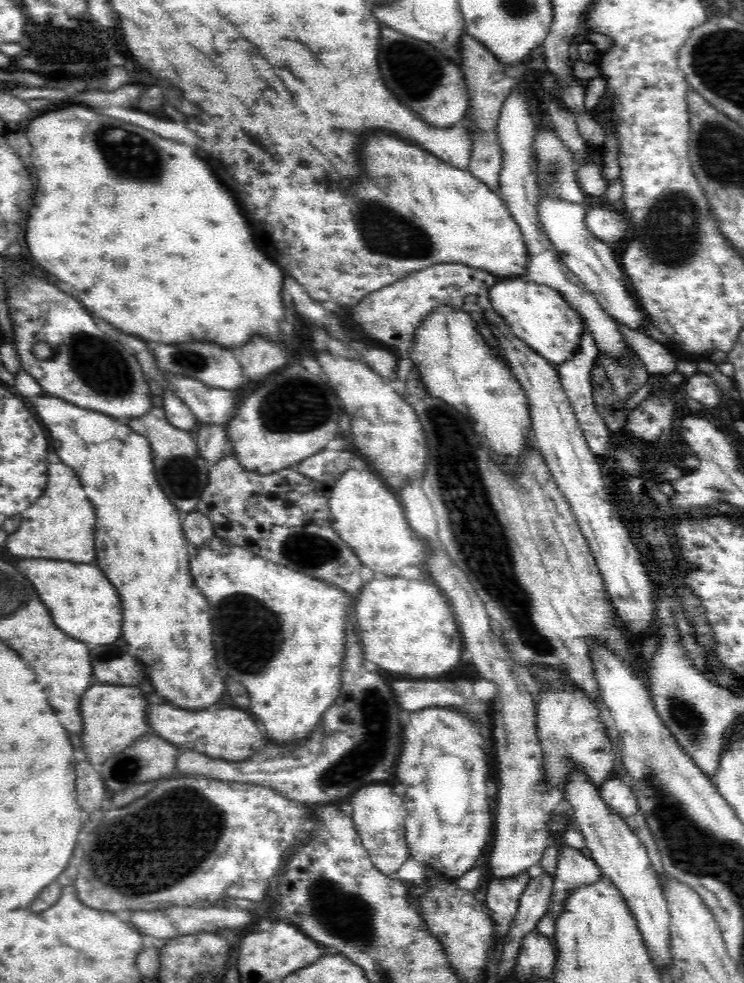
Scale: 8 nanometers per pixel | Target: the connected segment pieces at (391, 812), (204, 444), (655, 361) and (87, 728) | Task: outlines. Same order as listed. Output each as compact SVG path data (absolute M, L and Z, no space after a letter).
M373 783L357 790L349 797L349 801L354 809L351 815L354 827L374 867L384 875L396 873L410 856L410 849L406 844L406 810L402 795L396 794L390 786Z
M202 423L196 432L196 444L204 461L210 465L224 460L224 454L231 450L227 442L227 424L211 425Z
M616 320L615 323L618 324L618 330L628 346L640 356L640 360L642 360L649 374L662 374L662 372L675 370L678 357L668 347L647 337L645 333L630 329L630 327L618 323Z
M96 682L82 698L82 742L88 761L95 766L111 756L128 748L134 740L143 735L150 735L150 723L146 722L146 710L150 704L142 690L112 686L112 684Z

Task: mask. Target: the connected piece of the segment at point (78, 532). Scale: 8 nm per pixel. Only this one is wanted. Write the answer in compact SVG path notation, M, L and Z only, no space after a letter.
M66 464L48 466L48 488L46 492L24 512L24 520L16 534L10 536L6 548L14 556L24 558L54 558L72 562L92 562L94 560L94 526L96 512L82 488L74 470Z

